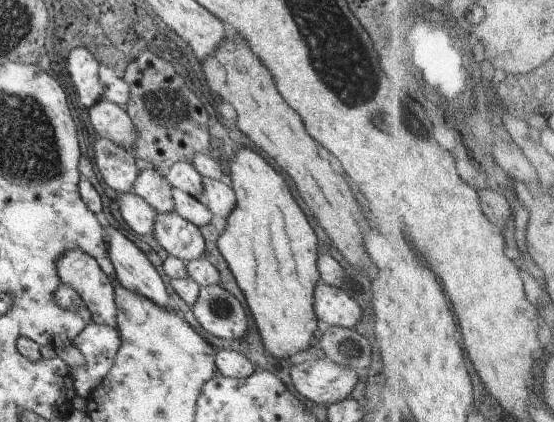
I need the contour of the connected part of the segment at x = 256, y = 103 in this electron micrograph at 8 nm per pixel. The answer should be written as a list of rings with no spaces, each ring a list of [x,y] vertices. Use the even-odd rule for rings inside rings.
[[[237,33],[235,39],[221,43],[217,51],[201,64],[209,89],[221,95],[237,111],[239,129],[253,141],[255,147],[259,147],[267,157],[271,157],[279,165],[279,169],[293,179],[301,199],[315,213],[317,221],[327,231],[338,251],[359,268],[359,273],[365,273],[365,267],[370,267],[370,259],[367,253],[361,253],[365,251],[361,231],[363,211],[355,201],[349,183],[343,175],[337,175],[333,171],[329,161],[321,159],[317,143],[305,131],[299,113],[293,111],[277,93],[269,71],[261,60],[253,55],[244,38]]]

